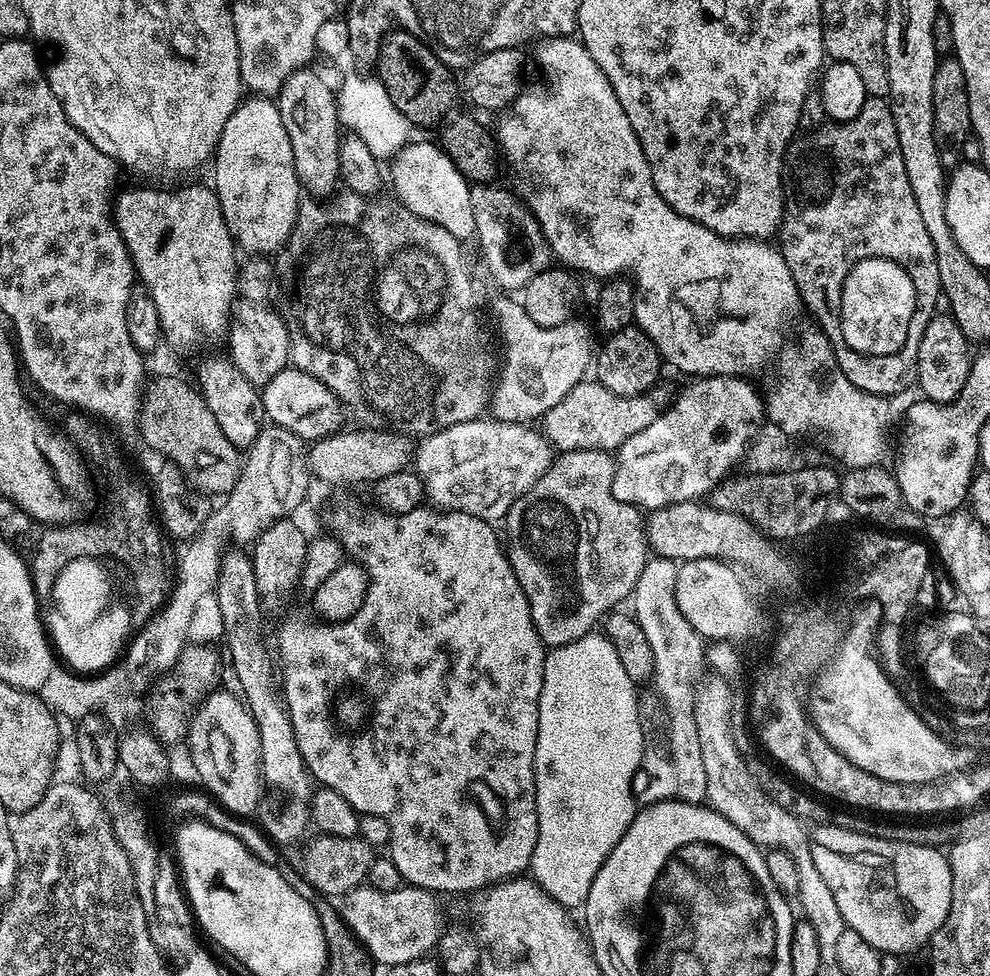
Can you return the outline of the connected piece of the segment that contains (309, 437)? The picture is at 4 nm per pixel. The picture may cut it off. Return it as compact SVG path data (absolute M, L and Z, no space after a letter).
M295 366L286 367L274 374L263 385L260 397L264 403L265 417L280 428L290 430L305 442L332 436L345 427L341 397L333 393L325 381Z

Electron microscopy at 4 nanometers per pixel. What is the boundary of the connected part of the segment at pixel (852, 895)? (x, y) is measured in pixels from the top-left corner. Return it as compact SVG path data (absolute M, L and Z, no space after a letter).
M835 822L811 829L808 841L810 854L814 854L815 872L822 874L826 886L830 886L830 894L834 894L838 910L842 910L845 925L860 934L880 954L893 952L900 956L903 952L916 952L923 944L925 947L946 922L952 905L952 876L949 857L940 848L872 837L840 828Z

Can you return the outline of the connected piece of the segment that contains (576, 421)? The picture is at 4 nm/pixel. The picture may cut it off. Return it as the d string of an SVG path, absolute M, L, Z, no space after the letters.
M585 378L572 387L558 406L542 417L542 431L553 449L560 452L598 450L615 453L626 438L634 438L638 430L646 430L646 426L662 415L673 399L674 392L663 386L637 396L623 396L614 394L614 390L606 390L606 386L596 383L595 379Z

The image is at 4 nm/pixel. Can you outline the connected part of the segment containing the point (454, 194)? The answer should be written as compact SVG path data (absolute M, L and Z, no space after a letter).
M420 140L417 144L409 142L403 148L398 149L395 156L391 157L391 164L390 186L392 182L392 188L396 191L395 199L405 208L418 214L418 218L426 218L430 222L442 226L442 230L450 230L450 234L454 234L454 238L458 238L462 242L468 242L471 236L473 239L477 235L474 206L470 206L470 181L462 175L458 166L454 166L454 162L450 162L450 158L444 153L439 143L432 141L431 144L428 140Z

